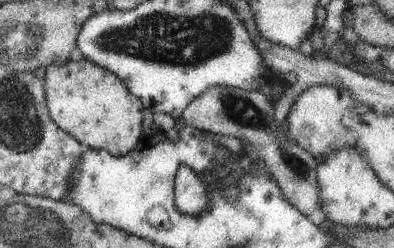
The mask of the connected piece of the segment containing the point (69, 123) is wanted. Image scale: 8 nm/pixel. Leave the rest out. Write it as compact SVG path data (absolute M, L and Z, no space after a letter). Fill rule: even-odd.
M84 58L62 66L50 65L44 83L52 118L82 144L106 149L116 157L130 154L140 144L144 137L142 112L145 106L115 72Z

